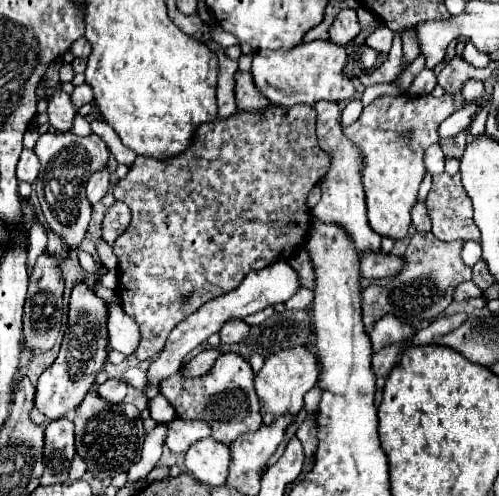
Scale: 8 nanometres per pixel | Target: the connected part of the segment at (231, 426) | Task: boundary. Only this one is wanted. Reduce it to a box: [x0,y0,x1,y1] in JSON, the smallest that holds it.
[159,352,263,444]

